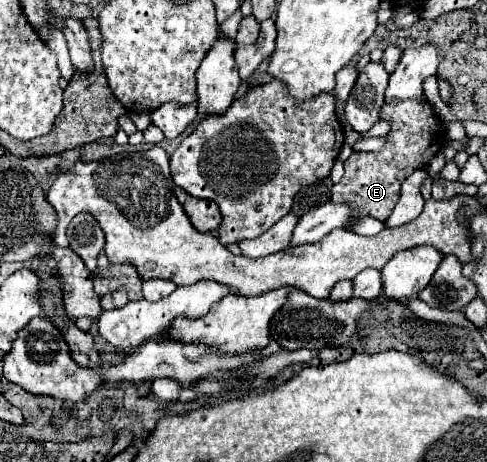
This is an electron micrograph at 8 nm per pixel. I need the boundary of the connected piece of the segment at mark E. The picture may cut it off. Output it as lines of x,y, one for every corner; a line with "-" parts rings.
393,101
391,105
385,105
381,109
381,119
391,121
391,131
387,135
385,147
375,153
353,151
345,161
343,179
331,189
331,201
347,203
355,217
369,215
385,221
401,197
403,181
415,169
429,165
429,161
443,149
447,135
443,129
443,121
439,121
431,105
423,105
421,101

